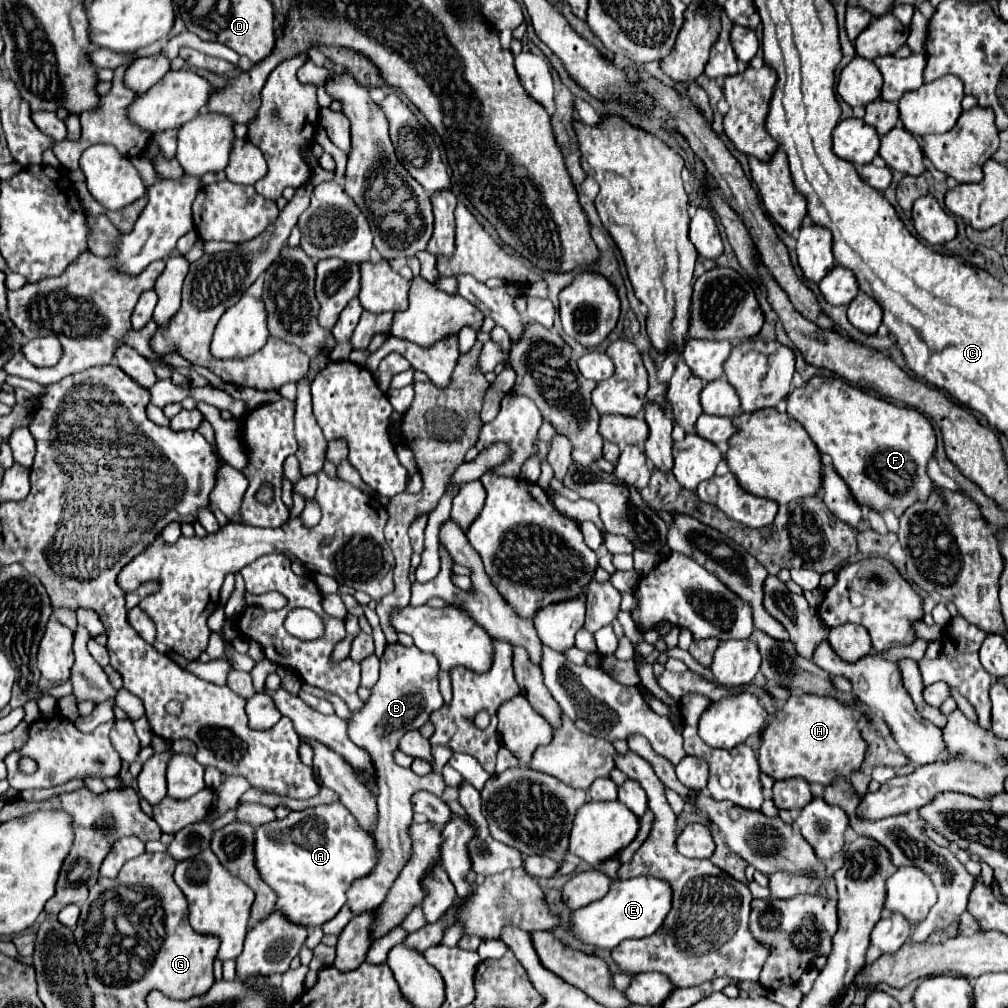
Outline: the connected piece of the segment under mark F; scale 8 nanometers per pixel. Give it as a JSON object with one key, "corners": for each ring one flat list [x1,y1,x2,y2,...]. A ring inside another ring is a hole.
{"corners":[[814,376,806,386,794,388,788,394,788,414,806,428,816,448,822,454,830,456,834,470,844,478,852,496,858,500,858,506,874,510,878,514,890,510,900,518,910,504,928,500,932,492,938,492,938,486,926,472,928,462,934,456,936,432,922,412,870,396,862,388,850,386,838,378]]}

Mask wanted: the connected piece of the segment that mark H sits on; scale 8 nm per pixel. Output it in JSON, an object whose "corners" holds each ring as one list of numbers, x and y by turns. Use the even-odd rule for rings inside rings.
{"corners":[[792,694,788,702,784,704,782,712,770,722,770,726,762,732,762,744,760,744,760,770,772,776,774,780,784,780,784,778,804,778,806,782,818,782,822,786,830,786,836,778,844,776,850,778,852,772,860,770,866,754,866,740,862,738,854,710,844,706,840,700,834,696,818,696,818,694]]}

